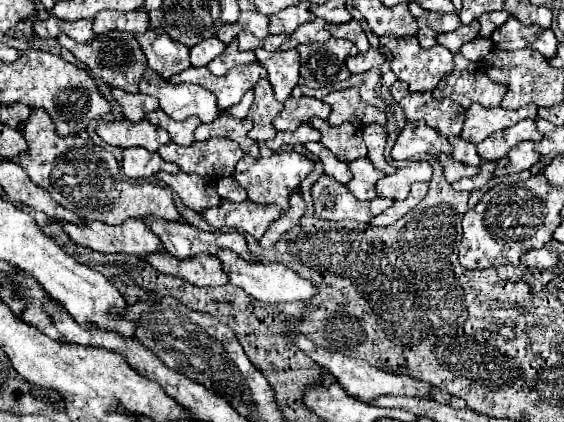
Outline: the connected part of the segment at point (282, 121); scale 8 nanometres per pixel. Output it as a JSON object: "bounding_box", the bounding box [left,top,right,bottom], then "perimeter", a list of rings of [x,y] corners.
{"bounding_box":[274,96,330,132],"perimeter":[[[300,96],[300,98],[288,98],[284,102],[282,112],[274,118],[274,126],[278,130],[288,130],[294,132],[300,124],[308,122],[310,118],[322,118],[326,120],[330,116],[330,108],[328,104],[316,100],[316,98],[308,98],[308,96]]]}

